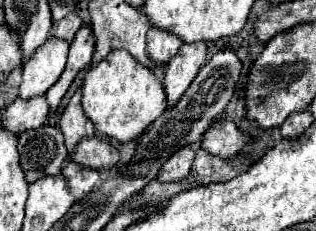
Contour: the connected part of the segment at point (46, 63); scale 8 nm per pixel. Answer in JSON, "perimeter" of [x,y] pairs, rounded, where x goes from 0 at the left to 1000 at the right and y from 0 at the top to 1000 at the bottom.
{"perimeter":[[[161,156],[98,234],[85,277],[73,277],[73,355],[60,381],[73,433],[142,407],[187,346],[212,268],[212,208],[212,173]]]}

